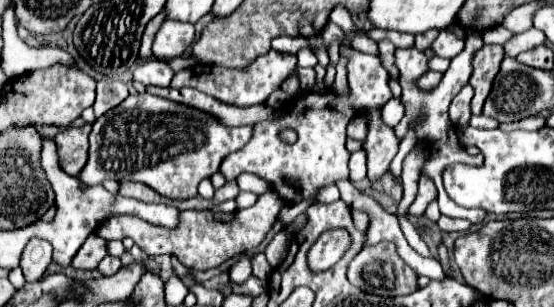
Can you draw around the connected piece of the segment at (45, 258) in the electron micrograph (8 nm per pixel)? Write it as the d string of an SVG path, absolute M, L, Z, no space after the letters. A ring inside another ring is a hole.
M31 238L21 254L21 270L27 282L37 282L45 276L47 266L51 264L51 244L47 240Z

